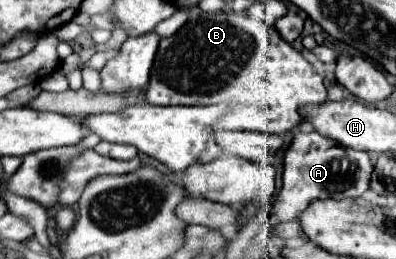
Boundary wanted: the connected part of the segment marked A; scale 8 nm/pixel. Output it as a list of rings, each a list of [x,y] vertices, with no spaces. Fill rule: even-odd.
[[[310,132],[310,134],[294,134],[290,146],[282,158],[282,190],[280,190],[280,214],[278,206],[274,208],[276,214],[268,214],[270,220],[290,222],[294,220],[306,206],[308,200],[314,198],[360,198],[362,192],[370,188],[370,174],[374,170],[366,152],[346,150],[328,138]]]

